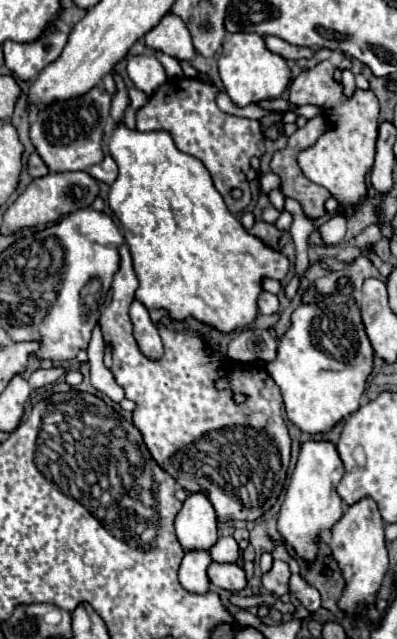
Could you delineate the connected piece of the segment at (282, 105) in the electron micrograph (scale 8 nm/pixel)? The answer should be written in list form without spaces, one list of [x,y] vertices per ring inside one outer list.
[[[281,98],[277,100],[262,100],[257,104],[264,109],[270,109],[280,112],[286,112],[289,110],[289,102]]]

